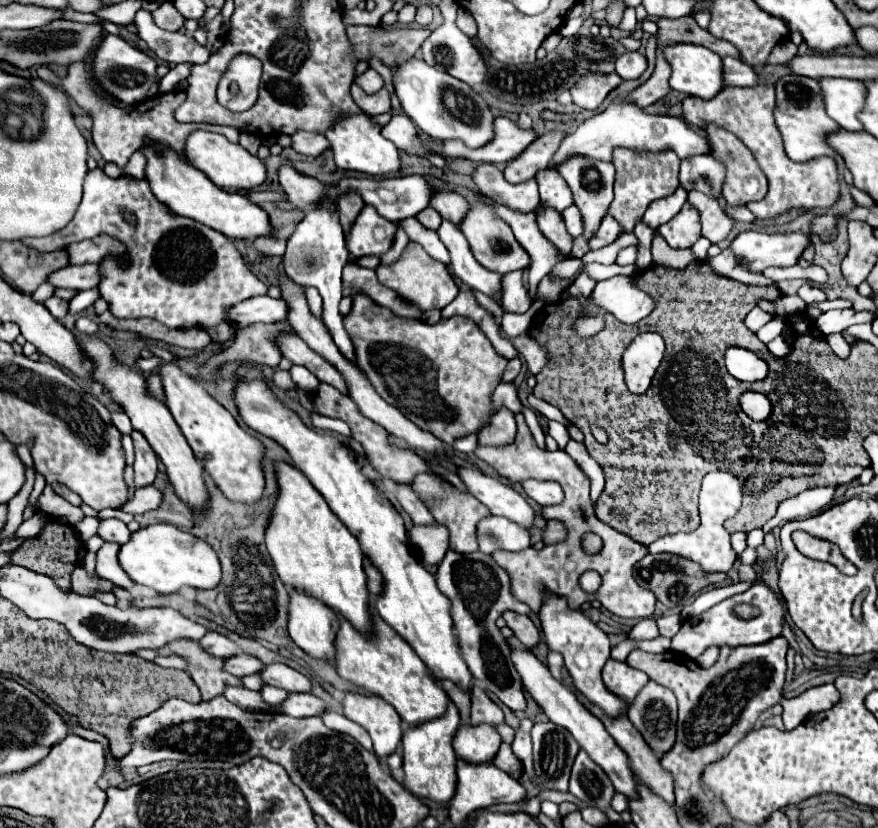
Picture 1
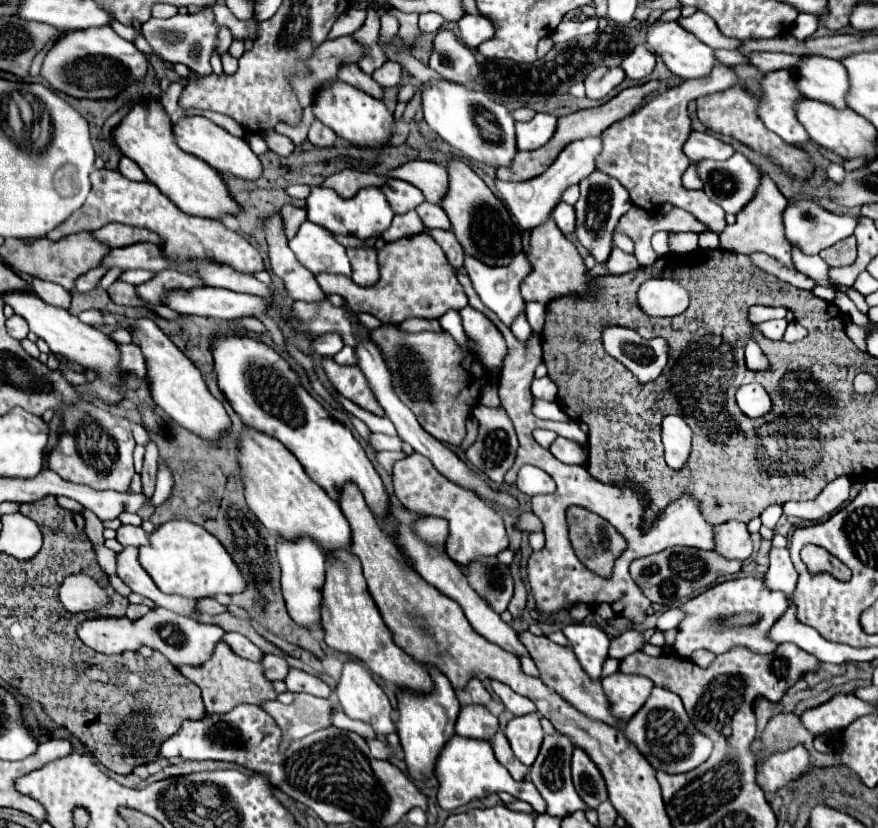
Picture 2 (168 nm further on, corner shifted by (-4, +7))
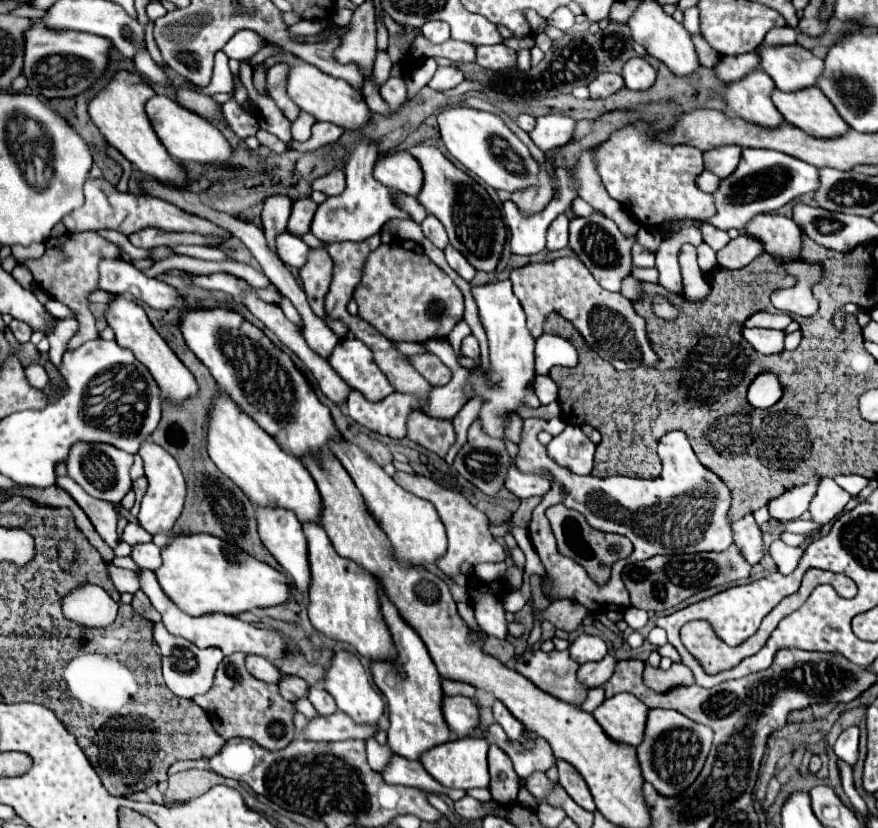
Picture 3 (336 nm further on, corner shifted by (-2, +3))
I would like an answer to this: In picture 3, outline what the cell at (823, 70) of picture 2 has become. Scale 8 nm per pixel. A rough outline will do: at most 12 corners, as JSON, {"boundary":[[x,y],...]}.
{"boundary":[[796,43],[760,47],[782,91],[812,87],[822,59]]}

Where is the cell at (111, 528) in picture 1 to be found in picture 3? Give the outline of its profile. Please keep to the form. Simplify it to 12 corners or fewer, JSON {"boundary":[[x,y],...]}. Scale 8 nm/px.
{"boundary":[[154,543],[132,547],[130,555],[142,569],[156,571],[162,565]]}

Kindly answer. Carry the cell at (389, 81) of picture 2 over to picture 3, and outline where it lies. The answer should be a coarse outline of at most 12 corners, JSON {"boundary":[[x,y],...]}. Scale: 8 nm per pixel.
{"boundary":[[390,77],[380,87],[382,99],[392,111],[408,103],[402,77]]}

